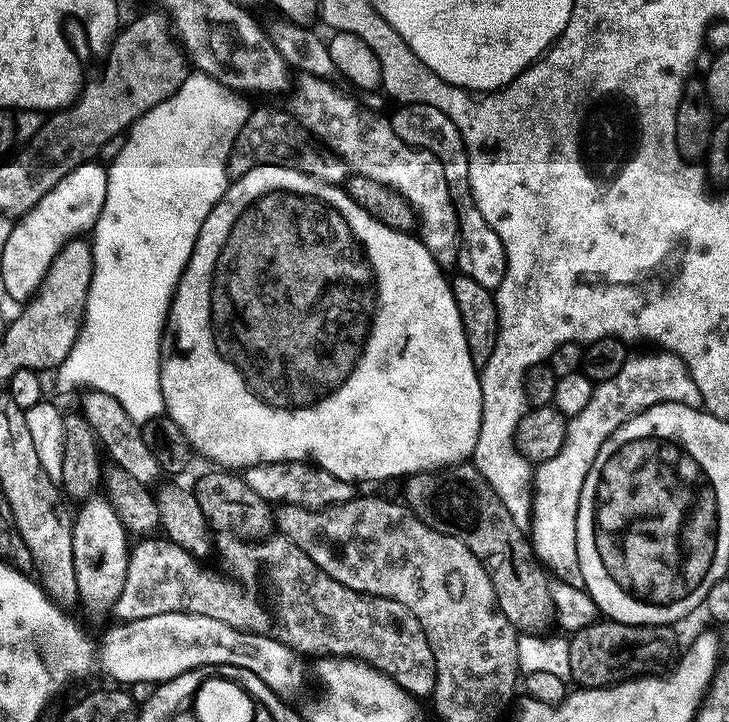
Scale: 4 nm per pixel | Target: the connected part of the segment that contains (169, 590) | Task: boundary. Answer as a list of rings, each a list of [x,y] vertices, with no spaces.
[[[144,538],[140,545],[133,547],[128,562],[128,573],[116,607],[115,619],[120,622],[141,620],[150,618],[154,614],[166,614],[167,612],[180,612],[180,594],[192,594],[190,584],[176,572],[172,566],[170,554],[166,550],[169,541],[160,538],[157,542],[154,538]]]

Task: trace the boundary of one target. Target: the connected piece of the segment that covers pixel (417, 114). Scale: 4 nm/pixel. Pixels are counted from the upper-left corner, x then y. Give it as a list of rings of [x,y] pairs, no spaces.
[[[400,104],[397,109],[397,112],[391,113],[390,116],[394,134],[398,134],[398,138],[402,138],[402,142],[406,142],[411,148],[420,148],[423,152],[434,154],[434,158],[438,158],[438,162],[442,162],[444,167],[452,205],[456,207],[459,271],[463,275],[474,278],[474,282],[479,282],[481,286],[486,286],[493,290],[499,288],[502,278],[506,274],[506,250],[502,246],[502,238],[498,238],[498,234],[494,234],[494,230],[490,230],[486,218],[482,218],[482,210],[478,210],[478,206],[474,202],[474,194],[470,186],[470,174],[468,173],[468,152],[464,148],[464,139],[460,137],[459,130],[454,126],[454,122],[450,122],[448,116],[444,116],[434,106]]]

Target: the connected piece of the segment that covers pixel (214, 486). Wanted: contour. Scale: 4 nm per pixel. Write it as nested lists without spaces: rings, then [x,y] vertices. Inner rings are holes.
[[[212,470],[194,484],[198,506],[213,533],[225,532],[245,542],[264,542],[274,532],[274,508],[268,501],[258,498],[250,486],[246,486],[243,475],[228,470]]]

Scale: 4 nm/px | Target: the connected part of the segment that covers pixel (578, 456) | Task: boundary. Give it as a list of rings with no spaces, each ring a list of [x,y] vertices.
[[[652,350],[649,356],[629,355],[628,361],[622,370],[618,370],[618,374],[614,374],[614,378],[593,387],[590,402],[568,420],[562,450],[558,450],[554,458],[534,468],[534,491],[531,493],[530,507],[532,551],[559,583],[579,588],[584,582],[582,570],[578,566],[576,545],[578,502],[582,482],[586,482],[586,474],[590,474],[590,466],[594,466],[594,458],[598,458],[598,450],[602,450],[606,438],[610,438],[614,430],[650,406],[681,404],[698,408],[703,402],[702,394],[698,386],[694,386],[694,378],[690,378],[688,368],[672,352],[663,350]]]

